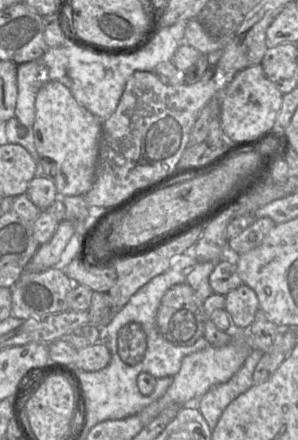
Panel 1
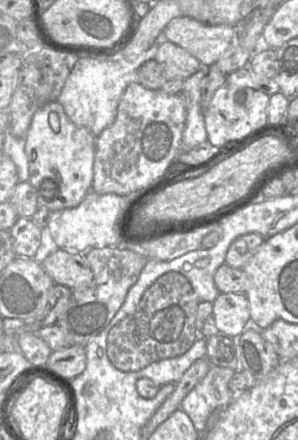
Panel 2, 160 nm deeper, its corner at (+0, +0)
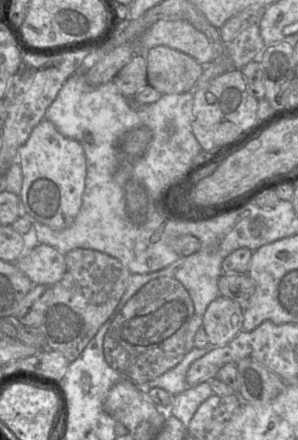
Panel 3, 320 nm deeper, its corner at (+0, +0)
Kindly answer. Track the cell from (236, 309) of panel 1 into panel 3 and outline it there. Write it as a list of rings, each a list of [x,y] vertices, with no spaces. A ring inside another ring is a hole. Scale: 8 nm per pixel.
[[[219,295],[202,315],[209,345],[221,347],[243,330],[243,309],[235,301]]]

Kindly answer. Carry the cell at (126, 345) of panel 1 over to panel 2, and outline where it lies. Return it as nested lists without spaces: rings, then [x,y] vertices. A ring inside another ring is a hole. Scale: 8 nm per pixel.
[[[178,272],[159,277],[143,293],[135,311],[109,333],[107,354],[110,362],[124,372],[136,372],[164,359],[185,354],[199,337],[196,316],[199,298],[188,279]]]

